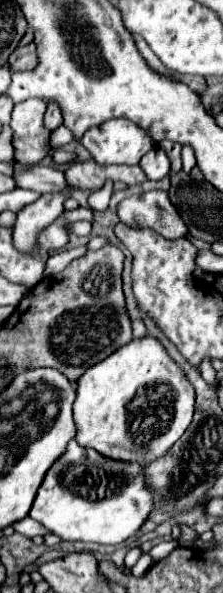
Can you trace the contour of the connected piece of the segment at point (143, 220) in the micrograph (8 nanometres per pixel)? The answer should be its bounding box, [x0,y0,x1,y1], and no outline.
[119,191,189,239]

